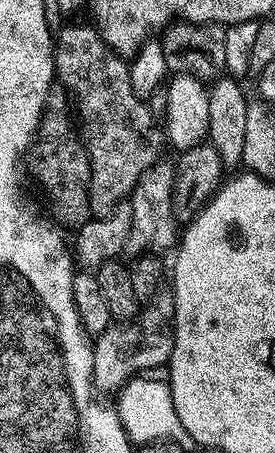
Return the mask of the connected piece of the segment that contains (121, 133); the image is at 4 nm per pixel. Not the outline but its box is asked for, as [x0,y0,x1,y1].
[55,23,163,219]

